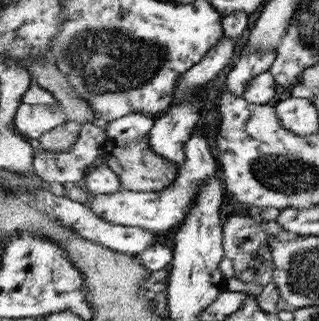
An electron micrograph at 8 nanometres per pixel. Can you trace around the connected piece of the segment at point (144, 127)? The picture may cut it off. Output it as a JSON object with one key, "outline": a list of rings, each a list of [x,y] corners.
{"outline":[[[134,112],[131,115],[110,121],[108,137],[118,146],[127,146],[150,134],[157,124],[157,116]]]}

